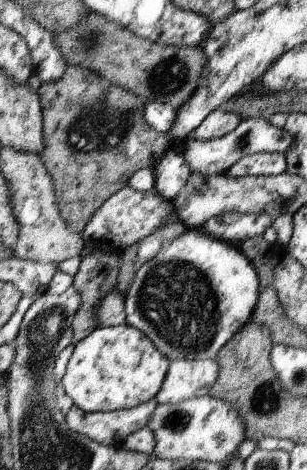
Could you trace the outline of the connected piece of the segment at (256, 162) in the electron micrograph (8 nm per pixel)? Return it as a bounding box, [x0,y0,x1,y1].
[227,152,287,176]

